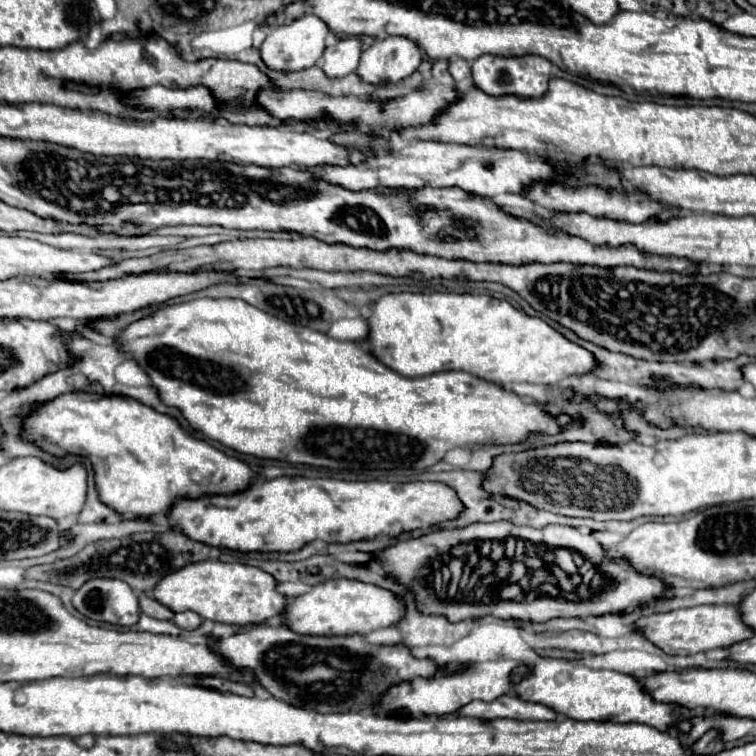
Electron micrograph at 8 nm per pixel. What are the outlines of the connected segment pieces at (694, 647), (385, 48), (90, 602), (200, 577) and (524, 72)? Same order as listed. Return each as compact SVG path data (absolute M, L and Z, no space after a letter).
M699 605L689 609L675 609L667 613L653 613L641 617L635 627L645 639L663 649L667 655L693 655L717 647L729 647L741 639L749 639L753 631L741 623L741 615L735 605Z
M387 37L363 51L357 73L367 83L395 83L409 77L423 61L423 49L407 37Z
M91 579L73 595L73 607L93 619L131 627L139 621L139 599L121 579Z
M221 561L189 563L189 567L181 567L181 571L173 571L173 575L161 577L151 595L173 613L195 611L213 623L231 625L257 625L267 617L281 615L285 607L285 597L275 591L275 579L269 573L257 567Z
M481 55L471 63L473 83L487 95L505 95L515 93L521 97L541 97L547 91L551 79L551 63L539 55L523 57L499 57L499 55Z

